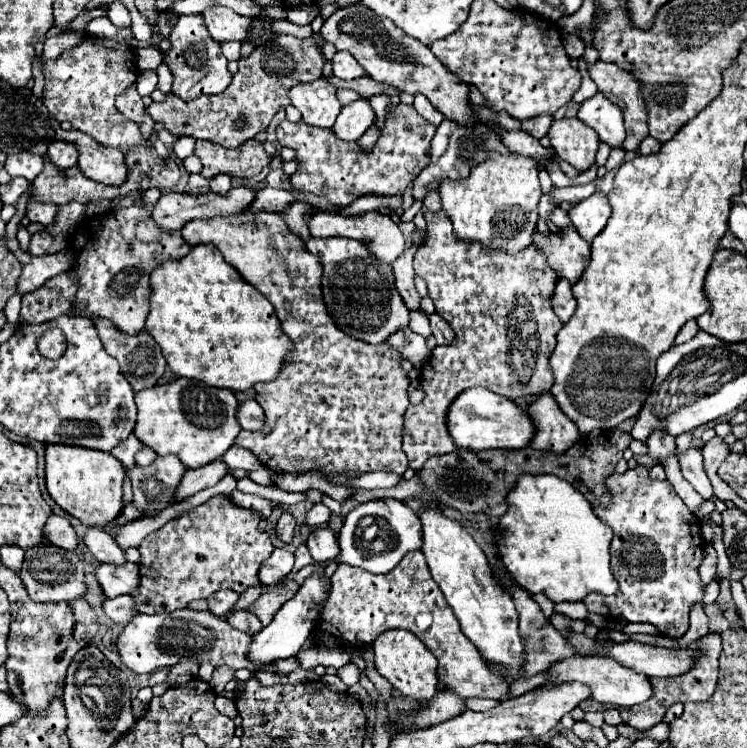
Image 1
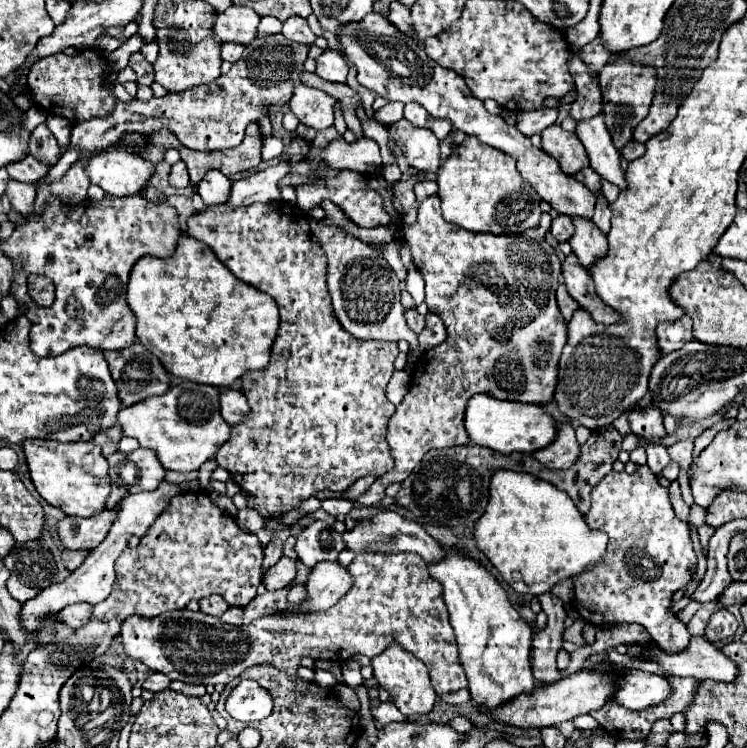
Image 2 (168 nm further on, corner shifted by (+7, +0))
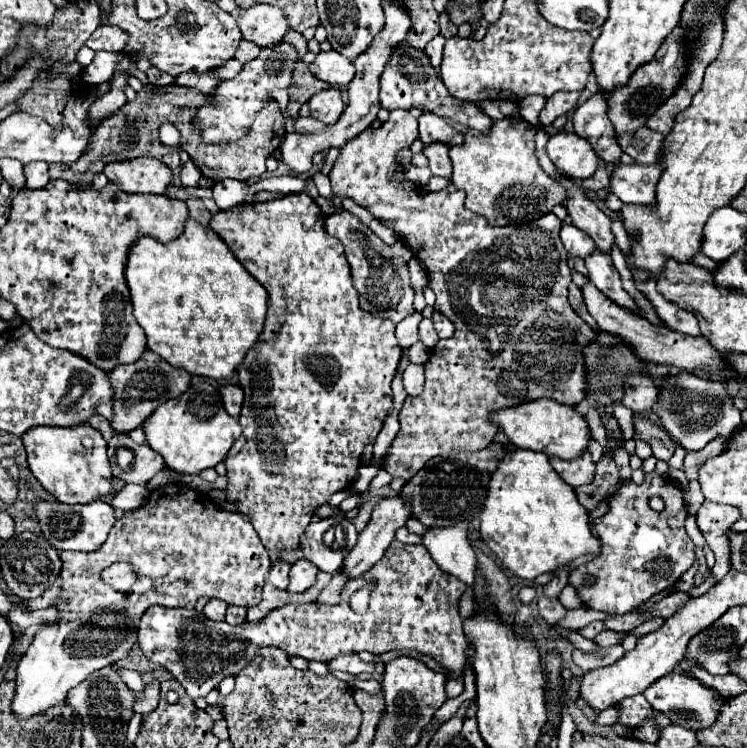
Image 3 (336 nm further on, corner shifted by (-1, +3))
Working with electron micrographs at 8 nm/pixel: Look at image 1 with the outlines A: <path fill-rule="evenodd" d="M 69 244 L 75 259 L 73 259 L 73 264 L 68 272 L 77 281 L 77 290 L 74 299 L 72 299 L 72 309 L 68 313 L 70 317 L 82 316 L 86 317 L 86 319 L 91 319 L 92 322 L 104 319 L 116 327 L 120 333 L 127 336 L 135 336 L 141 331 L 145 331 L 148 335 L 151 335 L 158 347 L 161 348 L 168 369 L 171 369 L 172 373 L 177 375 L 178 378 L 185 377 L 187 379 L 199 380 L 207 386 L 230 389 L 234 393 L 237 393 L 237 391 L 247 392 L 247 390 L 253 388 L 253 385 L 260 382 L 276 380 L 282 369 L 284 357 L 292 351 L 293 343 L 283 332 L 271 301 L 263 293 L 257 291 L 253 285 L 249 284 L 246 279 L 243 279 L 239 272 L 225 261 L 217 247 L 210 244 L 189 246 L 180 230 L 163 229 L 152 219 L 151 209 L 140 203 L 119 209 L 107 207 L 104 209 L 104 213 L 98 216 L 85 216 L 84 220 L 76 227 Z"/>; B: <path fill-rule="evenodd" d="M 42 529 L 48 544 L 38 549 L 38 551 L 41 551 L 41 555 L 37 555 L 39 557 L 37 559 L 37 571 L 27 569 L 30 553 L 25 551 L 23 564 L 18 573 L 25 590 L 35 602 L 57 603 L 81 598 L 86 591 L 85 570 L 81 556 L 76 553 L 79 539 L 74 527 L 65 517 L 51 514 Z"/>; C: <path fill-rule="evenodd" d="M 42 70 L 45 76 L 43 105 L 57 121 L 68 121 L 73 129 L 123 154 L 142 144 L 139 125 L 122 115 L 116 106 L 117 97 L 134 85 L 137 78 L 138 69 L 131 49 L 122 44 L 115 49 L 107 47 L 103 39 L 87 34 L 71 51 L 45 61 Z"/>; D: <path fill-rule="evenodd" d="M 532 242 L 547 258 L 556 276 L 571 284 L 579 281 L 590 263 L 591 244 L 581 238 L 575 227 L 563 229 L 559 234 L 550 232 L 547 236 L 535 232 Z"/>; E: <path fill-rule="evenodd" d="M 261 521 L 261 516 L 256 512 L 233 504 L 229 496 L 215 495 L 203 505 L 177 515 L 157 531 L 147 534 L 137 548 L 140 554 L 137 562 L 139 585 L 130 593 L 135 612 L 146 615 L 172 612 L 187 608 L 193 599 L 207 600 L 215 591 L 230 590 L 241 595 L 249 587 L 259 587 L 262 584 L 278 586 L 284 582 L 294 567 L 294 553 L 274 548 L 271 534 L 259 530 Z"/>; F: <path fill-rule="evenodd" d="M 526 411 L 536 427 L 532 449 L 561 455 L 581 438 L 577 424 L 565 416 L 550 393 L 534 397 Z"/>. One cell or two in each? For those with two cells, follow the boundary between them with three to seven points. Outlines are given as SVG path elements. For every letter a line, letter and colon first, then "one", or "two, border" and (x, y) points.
A: two, border (191, 247), (181, 258), (161, 262), (149, 274), (149, 308), (144, 330)
B: two, border (48, 544), (52, 543), (61, 549), (75, 552)
C: one
D: one
E: two, border (274, 548), (258, 568), (257, 576), (261, 584)
F: one

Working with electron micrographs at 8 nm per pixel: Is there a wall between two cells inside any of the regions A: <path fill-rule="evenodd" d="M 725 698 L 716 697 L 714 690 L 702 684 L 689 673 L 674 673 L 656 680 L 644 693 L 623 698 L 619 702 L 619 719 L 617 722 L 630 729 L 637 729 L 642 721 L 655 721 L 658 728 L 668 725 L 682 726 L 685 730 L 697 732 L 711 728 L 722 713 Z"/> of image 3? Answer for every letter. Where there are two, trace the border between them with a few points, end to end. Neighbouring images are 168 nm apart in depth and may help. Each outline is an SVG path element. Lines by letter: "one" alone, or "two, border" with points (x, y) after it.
A: two, border (644, 693), (645, 700), (654, 709), (662, 713), (671, 724)

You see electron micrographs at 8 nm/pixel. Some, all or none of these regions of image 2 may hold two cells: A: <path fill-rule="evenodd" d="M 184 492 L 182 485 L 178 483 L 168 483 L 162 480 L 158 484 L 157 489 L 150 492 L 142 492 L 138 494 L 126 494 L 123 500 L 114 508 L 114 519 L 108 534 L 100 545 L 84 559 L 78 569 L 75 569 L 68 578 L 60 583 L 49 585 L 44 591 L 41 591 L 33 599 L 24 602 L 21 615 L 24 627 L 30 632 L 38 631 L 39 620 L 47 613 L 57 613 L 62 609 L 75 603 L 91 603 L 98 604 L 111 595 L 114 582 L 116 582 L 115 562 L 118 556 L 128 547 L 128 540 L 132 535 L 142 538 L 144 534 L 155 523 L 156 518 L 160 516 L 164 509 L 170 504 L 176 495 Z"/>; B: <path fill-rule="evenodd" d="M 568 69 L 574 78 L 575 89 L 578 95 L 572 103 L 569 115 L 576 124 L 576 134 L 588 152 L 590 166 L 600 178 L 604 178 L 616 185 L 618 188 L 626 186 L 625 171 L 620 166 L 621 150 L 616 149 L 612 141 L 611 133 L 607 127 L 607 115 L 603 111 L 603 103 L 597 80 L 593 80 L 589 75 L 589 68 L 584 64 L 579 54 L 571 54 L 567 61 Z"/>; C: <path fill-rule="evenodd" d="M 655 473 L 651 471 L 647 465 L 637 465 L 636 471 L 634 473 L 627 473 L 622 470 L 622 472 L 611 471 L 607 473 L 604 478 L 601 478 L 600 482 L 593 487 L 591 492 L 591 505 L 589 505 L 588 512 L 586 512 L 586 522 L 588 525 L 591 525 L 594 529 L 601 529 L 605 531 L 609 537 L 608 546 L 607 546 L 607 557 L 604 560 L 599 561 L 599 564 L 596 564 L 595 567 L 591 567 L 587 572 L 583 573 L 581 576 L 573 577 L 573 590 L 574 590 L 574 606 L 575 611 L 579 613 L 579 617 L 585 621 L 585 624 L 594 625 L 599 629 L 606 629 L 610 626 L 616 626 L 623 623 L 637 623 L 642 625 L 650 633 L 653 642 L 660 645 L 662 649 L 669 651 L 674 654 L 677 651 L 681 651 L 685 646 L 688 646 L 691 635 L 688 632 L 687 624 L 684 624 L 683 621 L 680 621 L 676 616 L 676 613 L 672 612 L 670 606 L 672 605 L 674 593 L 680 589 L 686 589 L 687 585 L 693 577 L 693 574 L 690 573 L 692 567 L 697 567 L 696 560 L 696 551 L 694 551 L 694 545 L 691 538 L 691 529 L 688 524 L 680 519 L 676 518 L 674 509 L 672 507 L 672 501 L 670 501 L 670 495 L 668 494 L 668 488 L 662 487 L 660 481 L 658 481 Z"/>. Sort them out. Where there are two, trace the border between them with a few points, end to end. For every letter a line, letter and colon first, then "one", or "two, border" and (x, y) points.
A: one
B: two, border (602, 110), (600, 109), (592, 116), (577, 122)
C: one

